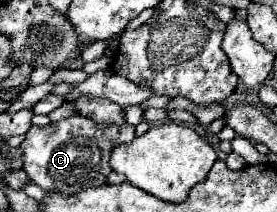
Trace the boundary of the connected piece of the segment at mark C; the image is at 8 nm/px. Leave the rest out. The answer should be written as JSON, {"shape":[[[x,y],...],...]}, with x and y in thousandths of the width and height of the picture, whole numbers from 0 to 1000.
{"shape":[[[296,542],[202,571],[173,599],[108,599],[94,665],[72,684],[87,712],[87,807],[108,854],[159,901],[209,901],[224,920],[274,920],[310,882],[361,882],[404,816],[404,703],[484,656],[477,590],[361,590]]]}

